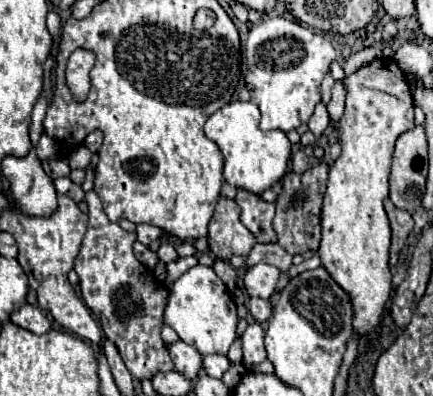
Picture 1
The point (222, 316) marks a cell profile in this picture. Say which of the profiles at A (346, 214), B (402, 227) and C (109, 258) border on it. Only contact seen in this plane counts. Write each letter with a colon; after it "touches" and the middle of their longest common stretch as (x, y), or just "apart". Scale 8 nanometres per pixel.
A: apart
B: apart
C: touches (164, 306)

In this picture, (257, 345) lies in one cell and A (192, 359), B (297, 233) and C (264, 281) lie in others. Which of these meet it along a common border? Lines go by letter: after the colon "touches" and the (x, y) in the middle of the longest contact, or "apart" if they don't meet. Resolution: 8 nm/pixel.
A: apart
B: apart
C: apart

